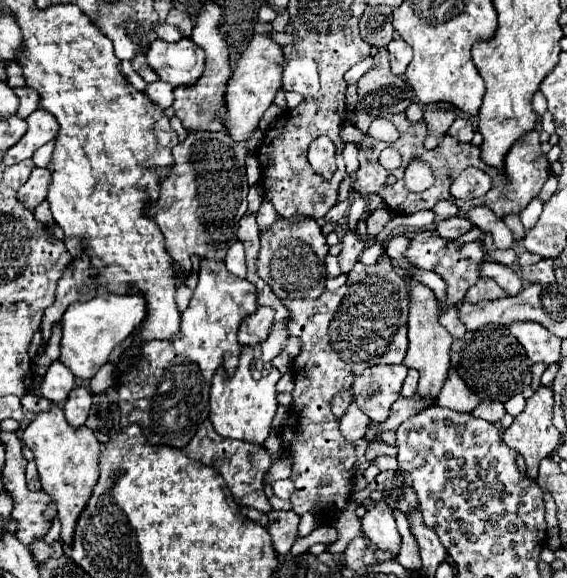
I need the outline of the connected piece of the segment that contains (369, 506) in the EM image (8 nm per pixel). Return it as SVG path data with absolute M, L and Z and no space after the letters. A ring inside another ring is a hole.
M366 498L362 502L362 506L366 508L366 514L360 518L360 524L362 524L362 532L364 536L378 544L380 550L392 550L392 552L398 552L400 550L400 534L398 534L398 528L396 528L396 518L390 510L390 506L380 500L380 502L374 502L370 498Z

